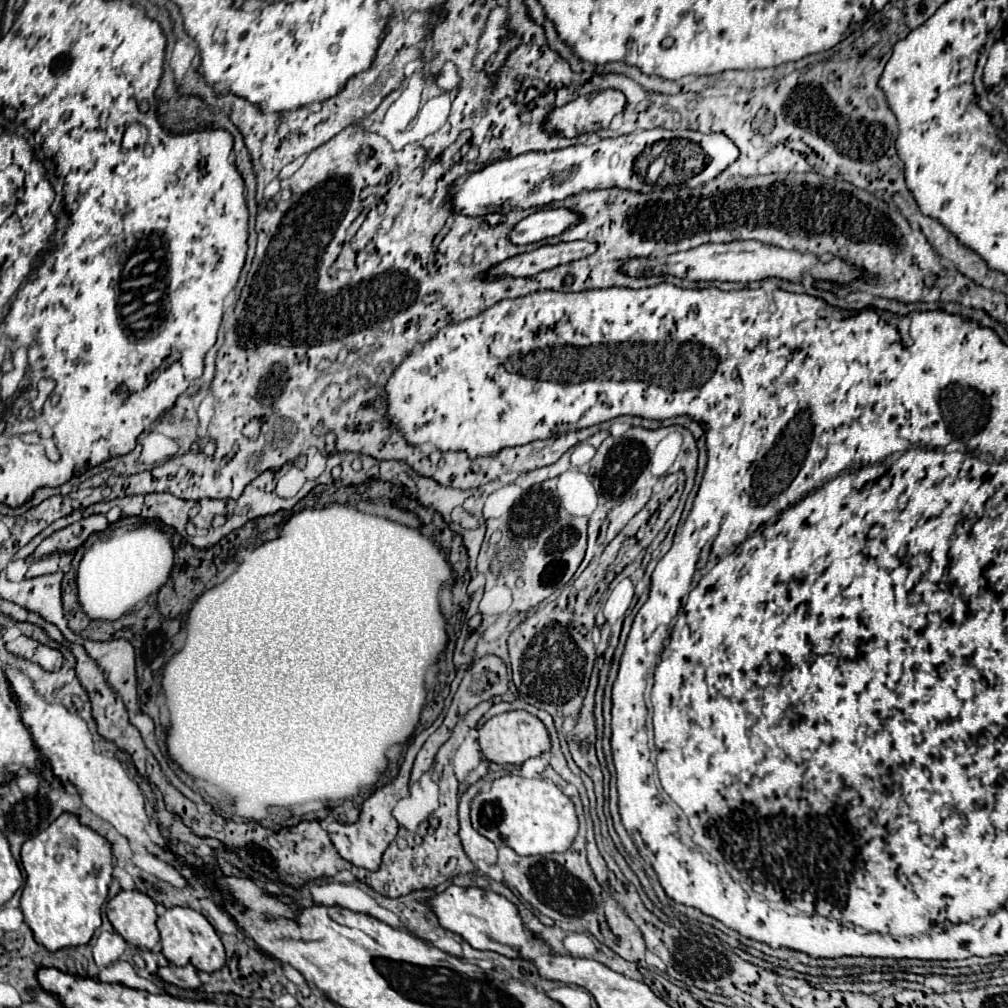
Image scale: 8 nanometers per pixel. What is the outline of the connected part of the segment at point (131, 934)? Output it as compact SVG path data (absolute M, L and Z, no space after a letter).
M120 890L106 906L114 930L132 946L152 950L160 940L156 928L156 904L138 890Z

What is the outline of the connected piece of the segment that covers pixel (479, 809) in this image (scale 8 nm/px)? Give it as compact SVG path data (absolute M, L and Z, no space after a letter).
M506 774L478 792L470 806L474 830L496 846L510 846L520 856L564 852L578 834L578 818L570 798L550 780Z

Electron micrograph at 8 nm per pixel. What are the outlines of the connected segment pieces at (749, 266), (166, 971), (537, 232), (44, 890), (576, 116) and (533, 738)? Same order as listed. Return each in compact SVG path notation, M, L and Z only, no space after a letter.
M728 242L728 244L704 244L686 252L676 252L670 256L656 256L656 258L634 258L622 266L622 272L630 276L646 276L646 274L672 274L678 278L688 280L730 280L730 282L752 282L762 280L768 276L776 276L782 280L798 282L808 272L816 280L834 280L834 282L848 282L858 276L858 270L844 260L832 258L822 262L818 256L800 254L794 250L782 250L776 246L760 244L760 242Z
M186 964L186 966L166 966L166 968L160 968L158 970L158 976L168 982L168 984L174 984L178 988L200 988L202 982L198 978L198 970L192 966L192 964Z
M544 208L520 220L512 230L510 240L514 244L530 244L544 238L554 238L566 228L578 224L578 220L582 220L582 216L578 216L578 212L570 212L570 208Z
M64 814L44 832L24 842L22 866L26 870L26 886L22 890L20 908L34 938L48 950L88 944L102 924L100 908L112 882L110 844L80 824L76 816Z
M600 90L580 96L566 106L550 112L546 128L558 130L566 138L608 128L616 114L626 108L626 96L618 90Z
M524 710L504 712L504 714L498 714L498 716L492 716L490 720L486 720L478 728L478 744L480 744L484 758L488 758L490 762L514 764L514 766L520 766L528 758L540 756L542 752L546 752L550 748L550 740L548 740L548 732L546 732L544 724L536 716L532 716L530 712L524 712Z

